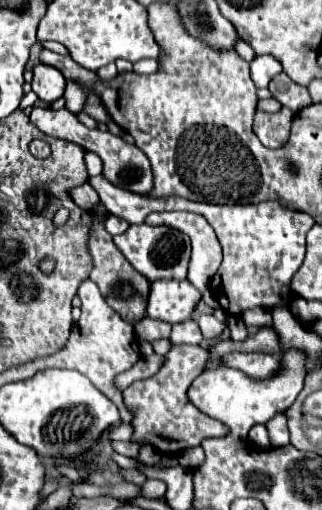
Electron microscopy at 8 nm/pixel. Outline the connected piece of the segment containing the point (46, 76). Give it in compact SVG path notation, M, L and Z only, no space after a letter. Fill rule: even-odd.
M39 63L33 69L31 87L39 95L39 99L43 99L47 103L53 103L53 101L61 99L61 95L65 91L65 77L61 75L59 69L53 69L49 65Z

